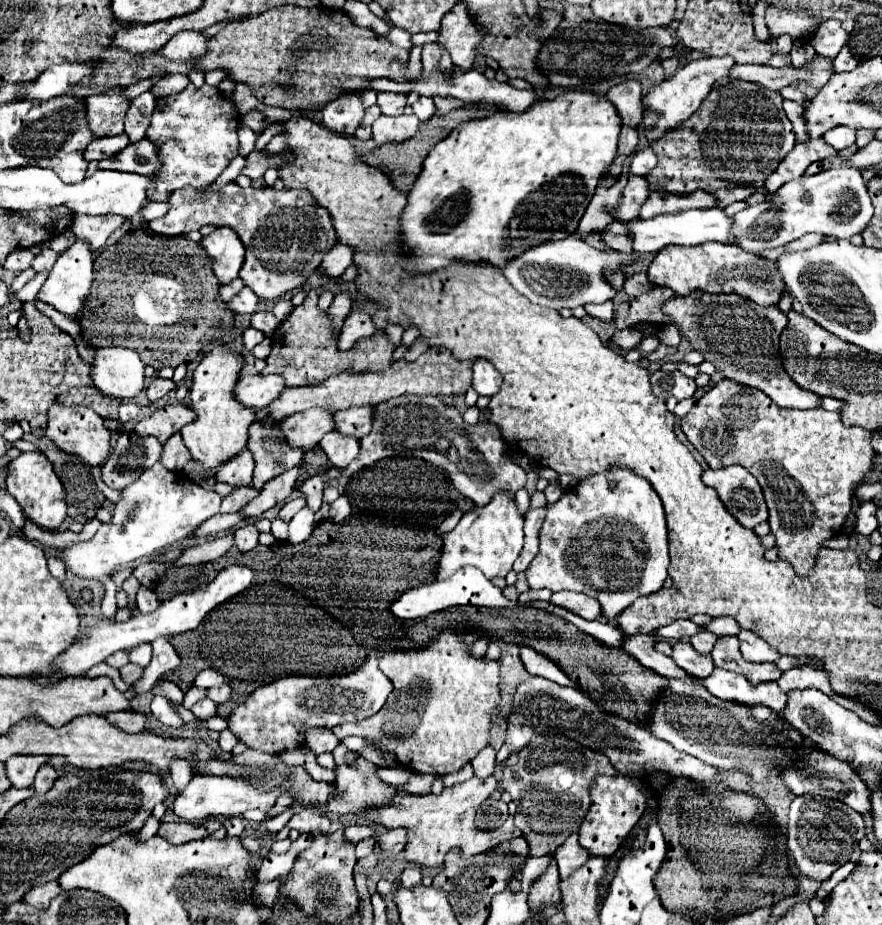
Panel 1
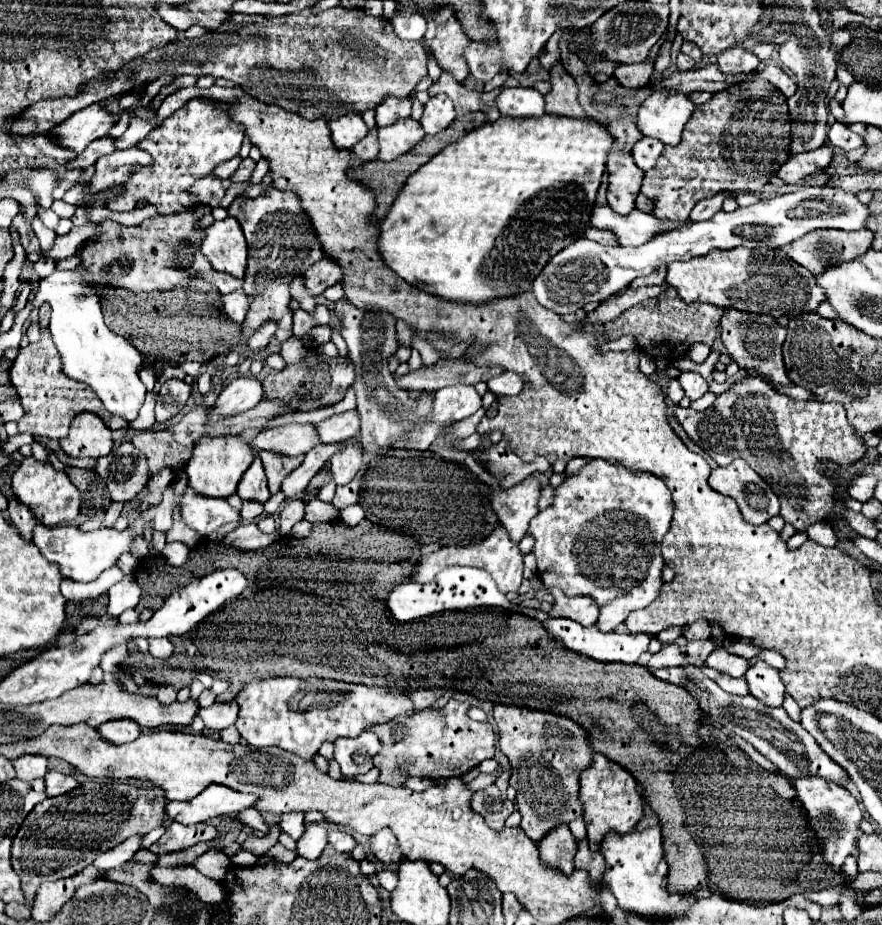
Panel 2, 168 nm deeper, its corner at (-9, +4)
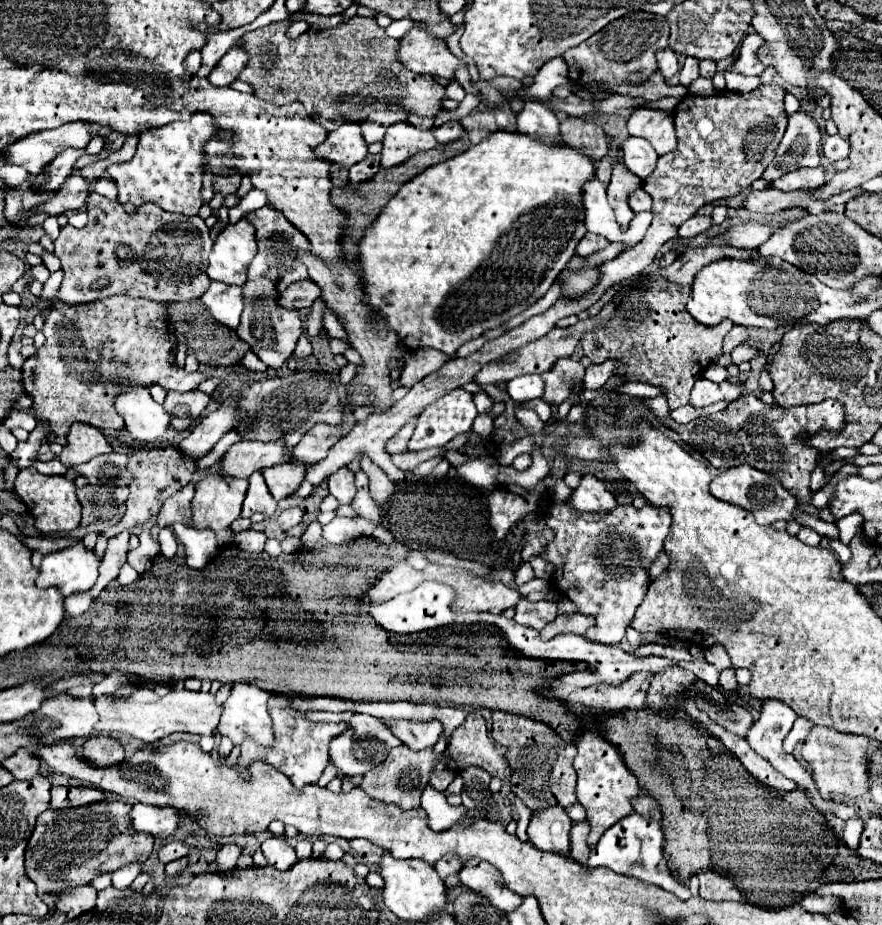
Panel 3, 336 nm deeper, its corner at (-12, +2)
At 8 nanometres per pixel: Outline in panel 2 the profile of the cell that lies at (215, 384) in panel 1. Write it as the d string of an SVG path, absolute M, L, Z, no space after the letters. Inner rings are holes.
M238 434L224 436L224 438L202 438L198 446L194 446L194 454L190 462L186 464L188 484L198 492L206 496L230 496L236 492L236 484L240 482L242 474L254 460L254 450L250 448L250 442L244 438L238 438Z

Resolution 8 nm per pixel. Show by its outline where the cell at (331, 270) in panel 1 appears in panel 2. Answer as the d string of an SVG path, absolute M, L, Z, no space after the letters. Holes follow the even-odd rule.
M334 258L318 260L304 274L304 284L314 296L320 296L328 286L340 280L342 280L342 268L338 266L338 262L334 262Z

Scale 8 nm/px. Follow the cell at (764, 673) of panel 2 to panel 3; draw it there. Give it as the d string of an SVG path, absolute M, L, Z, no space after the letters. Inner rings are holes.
M765 700L765 702L763 702L763 708L761 708L759 720L757 720L757 722L749 728L749 732L747 732L747 742L751 744L751 748L753 748L761 758L765 758L769 764L773 764L773 768L775 768L777 772L781 772L783 776L795 780L795 782L799 784L799 788L809 794L809 798L811 798L811 802L817 806L817 810L829 820L829 818L831 818L831 806L835 806L835 802L825 802L825 800L821 800L821 796L819 796L819 792L817 792L817 788L815 788L815 784L813 784L813 780L811 780L811 772L807 772L791 754L785 754L783 748L781 748L783 738L789 734L795 718L797 718L797 714L795 714L789 706L785 706L783 702L779 702L779 700Z

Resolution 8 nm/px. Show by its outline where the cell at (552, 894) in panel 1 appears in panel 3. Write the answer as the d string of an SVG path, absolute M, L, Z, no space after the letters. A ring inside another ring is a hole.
M545 808L531 814L527 836L539 850L569 854L569 830L571 818L563 808Z

